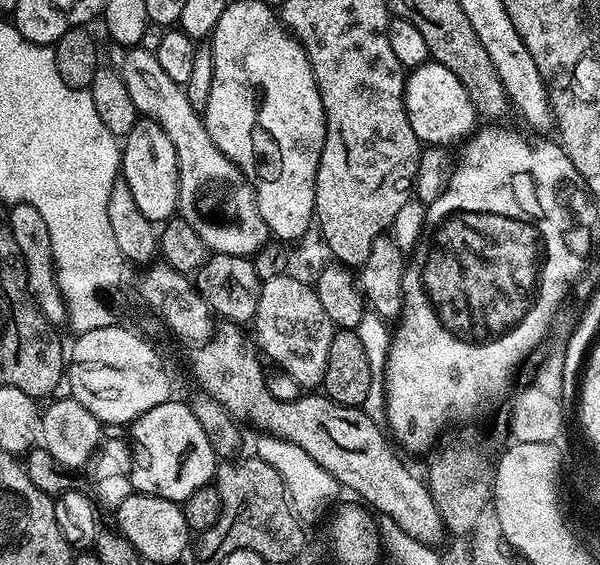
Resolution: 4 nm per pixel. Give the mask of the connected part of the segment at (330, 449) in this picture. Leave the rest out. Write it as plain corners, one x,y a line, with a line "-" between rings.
224,321
216,325
214,333
209,341
202,343
195,354
195,359
191,362
191,370
195,373
195,378
199,381
199,390
207,394
219,405
231,414
232,418
251,426
256,426
259,432
264,435
271,435
275,438
297,444
302,451
307,452
325,469
332,474
340,487
352,490
355,494
360,494
362,501
366,503
372,511
384,514
388,518
390,525
407,533
413,540
419,541
423,545
439,548
444,545
443,534
445,527
443,517
437,512
437,504
433,504
433,496
427,488
426,481
419,478
395,455
396,447
392,439
379,431
380,423
376,419
368,416
366,410
358,406
342,406
319,392
311,392
308,396
300,397
297,402
282,402
269,392
267,387
267,374
259,367
260,351
256,343
250,337
243,335
244,327
234,322

